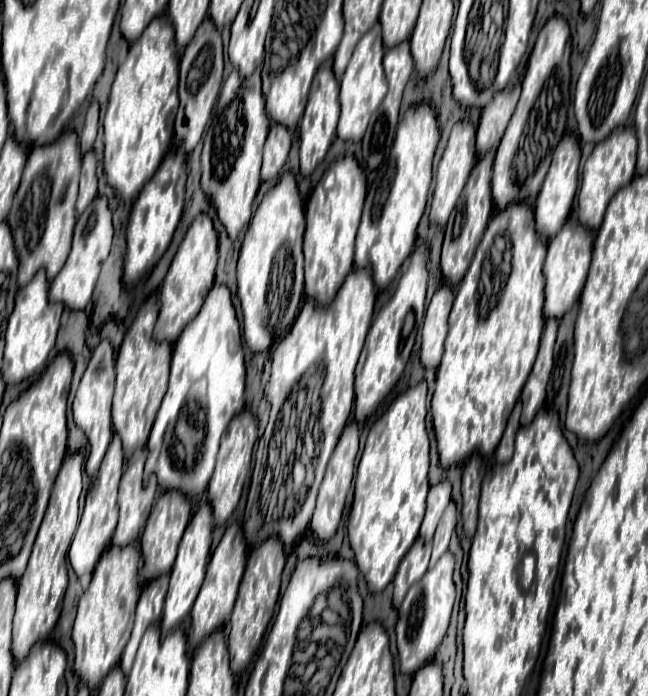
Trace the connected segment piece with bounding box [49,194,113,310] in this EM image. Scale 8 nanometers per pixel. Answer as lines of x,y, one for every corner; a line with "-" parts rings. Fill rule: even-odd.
97,196
91,206
79,216
77,226
75,226
75,236
73,236
73,246
67,256
67,262
59,270
59,274
53,278
49,286
49,300
51,302
63,302
67,308
85,308
85,304
91,300
93,286
97,282
101,262
109,256
111,248
111,238
113,238
113,226
111,226
111,210
109,202
105,196

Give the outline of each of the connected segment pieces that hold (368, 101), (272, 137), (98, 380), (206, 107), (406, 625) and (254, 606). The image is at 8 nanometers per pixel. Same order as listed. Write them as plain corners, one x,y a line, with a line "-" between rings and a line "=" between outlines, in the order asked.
375,24
357,42
357,46
353,50
353,56
351,56
351,60
347,64
347,70
345,70
343,78
341,78
341,94
339,94
341,116
339,116
339,124
337,124
337,136
341,140
361,142
371,114
377,110
383,96
387,94
387,82
385,82
383,66
381,66
383,52
385,50
383,50
383,42
381,42
381,26
=
273,122
267,134
267,142
263,146
263,166
261,166
263,180
271,180
281,174
289,154
289,146
291,146
291,136
287,128
=
101,340
97,348
91,354
91,360
87,364
87,370
79,382
77,396
73,400
73,414
75,414
75,424
83,428
87,440
89,440
89,456
87,456
87,474
89,478
95,476
101,458
111,442
113,428
111,428
111,398
113,398
113,388
115,388
115,350
109,344
109,340
=
205,18
195,32
195,38
185,46
181,56
181,76
179,76
179,110
175,116
175,140
183,144
185,152
191,152
199,142
209,116
211,108
219,96
219,88
223,82
223,44
221,34
215,28
211,18
=
445,552
439,562
427,570
427,574
419,580
419,584
409,592
399,608
397,620
397,650
399,650
399,664
403,674
413,674
423,664
433,660
445,630
449,626
453,602
455,602
455,584
453,584
453,566
455,556
453,552
=
269,536
263,544
255,546
247,558
247,566
245,566
245,574
243,574
243,582
239,586
239,594
235,600
235,608
229,620
229,656
231,656
231,668
235,672
245,670
245,666
249,664
249,660
253,658
255,650
261,644
263,632
273,616
277,598
279,598
279,586
281,586
281,572
285,566
285,552
283,552
283,544
275,538

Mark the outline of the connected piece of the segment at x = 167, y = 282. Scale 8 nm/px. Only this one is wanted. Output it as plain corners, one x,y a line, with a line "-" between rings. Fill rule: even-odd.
199,214
191,222
177,254
173,256
169,272
161,284
161,290
159,290
161,312
159,312
159,322
155,328
157,340
175,342
179,338
183,326
199,314
201,304
203,304
209,288
213,286
215,266
217,266
217,234
213,230
211,218
207,214

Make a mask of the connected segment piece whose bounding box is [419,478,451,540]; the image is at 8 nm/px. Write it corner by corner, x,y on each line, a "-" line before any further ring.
447,478
429,488
427,510
425,510
425,518
421,522
421,530
419,530
419,536
423,540
431,540
433,538
435,526
437,526
443,510
447,508
449,500
451,500
451,482

